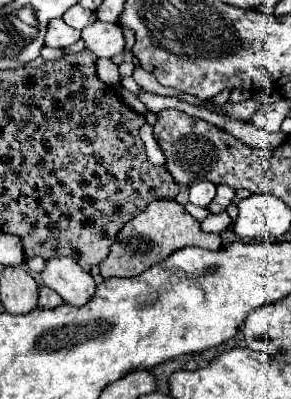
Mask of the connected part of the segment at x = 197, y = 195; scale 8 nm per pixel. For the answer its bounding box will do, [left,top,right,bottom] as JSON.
[190,182,216,206]

